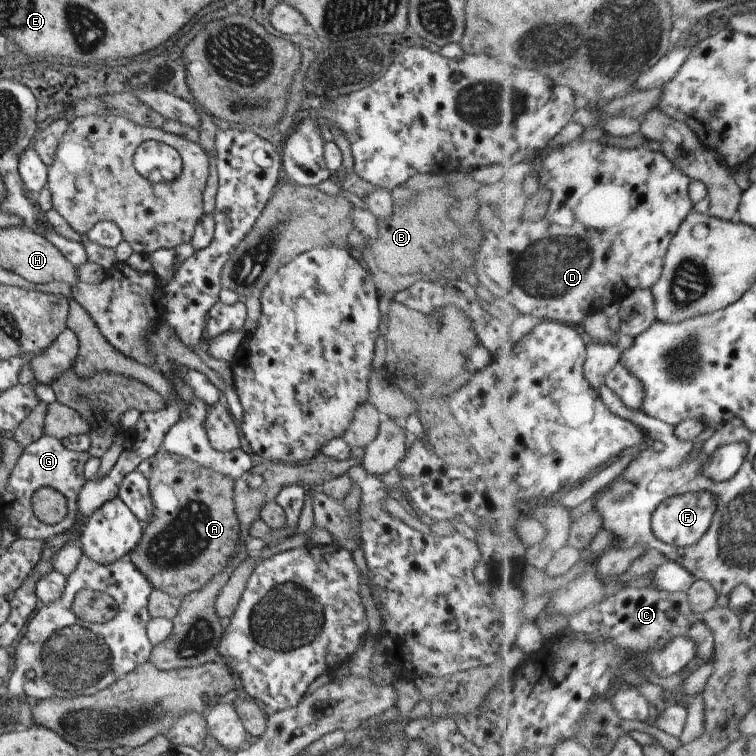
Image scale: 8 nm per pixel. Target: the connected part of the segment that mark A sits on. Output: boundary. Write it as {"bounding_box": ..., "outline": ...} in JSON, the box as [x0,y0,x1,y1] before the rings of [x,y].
{"bounding_box":[128,448,239,599],"outline":[[[162,448],[149,461],[148,479],[154,505],[153,519],[144,527],[142,538],[129,554],[128,560],[135,564],[154,589],[163,590],[170,596],[183,599],[210,582],[210,579],[227,565],[237,548],[239,527],[234,512],[235,480],[194,463],[193,460],[179,458]]]}

